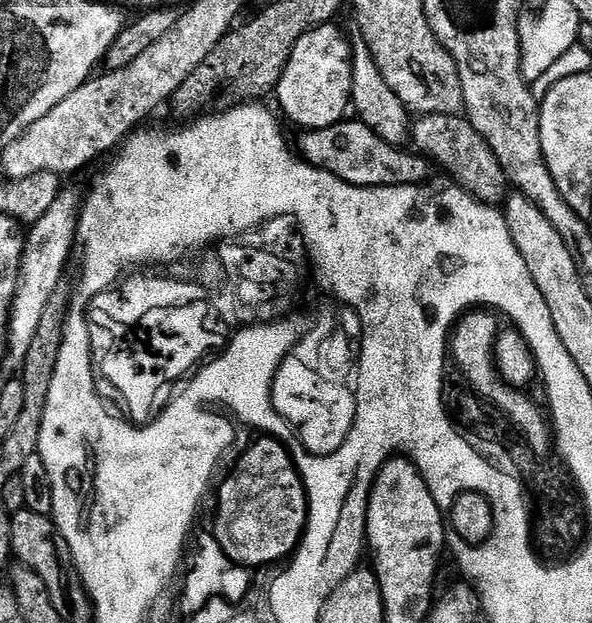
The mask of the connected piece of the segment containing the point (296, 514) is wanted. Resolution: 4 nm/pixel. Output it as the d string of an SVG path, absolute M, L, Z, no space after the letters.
M260 442L260 446L240 462L236 478L224 486L220 511L214 516L214 522L221 552L240 568L283 563L295 554L308 526L308 493L304 491L304 482L290 450L280 450L276 442Z

